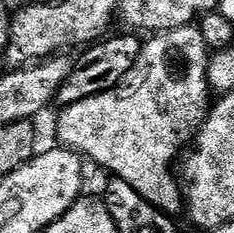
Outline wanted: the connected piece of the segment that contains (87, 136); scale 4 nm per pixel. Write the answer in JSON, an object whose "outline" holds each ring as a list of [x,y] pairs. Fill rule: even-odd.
{"outline":[[[197,25],[157,33],[150,39],[153,40],[142,46],[124,83],[60,112],[57,135],[68,150],[76,151],[88,162],[90,159],[98,163],[103,170],[110,171],[110,176],[122,179],[134,196],[145,198],[142,200],[148,206],[177,217],[183,211],[183,191],[178,180],[173,180],[173,162],[180,147],[188,148],[196,140],[211,112],[211,49]],[[177,63],[181,63],[181,75],[177,75]],[[129,115],[137,122],[137,127],[130,131]],[[129,139],[137,143],[134,151],[129,151]]]}

